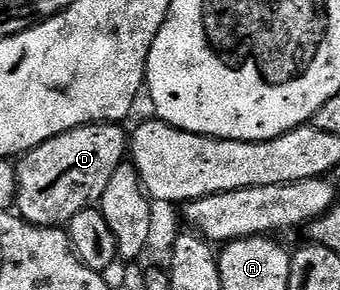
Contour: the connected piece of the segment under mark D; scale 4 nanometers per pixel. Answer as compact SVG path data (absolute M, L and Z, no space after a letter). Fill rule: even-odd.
M94 122L91 126L77 126L60 136L52 136L52 140L44 140L27 154L21 155L17 163L18 196L16 210L21 218L34 226L51 228L65 227L76 216L76 212L89 210L101 203L104 188L108 188L108 180L112 180L112 172L123 165L128 154L128 130L117 122Z

